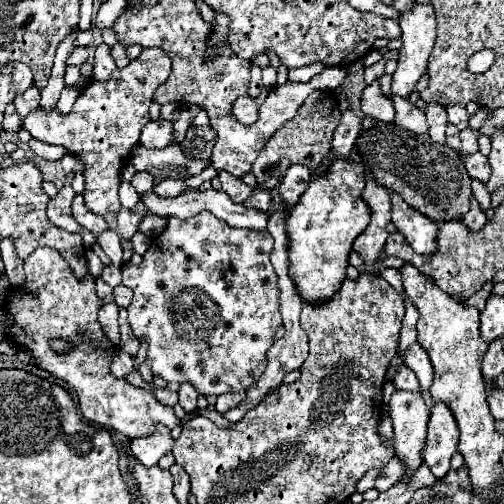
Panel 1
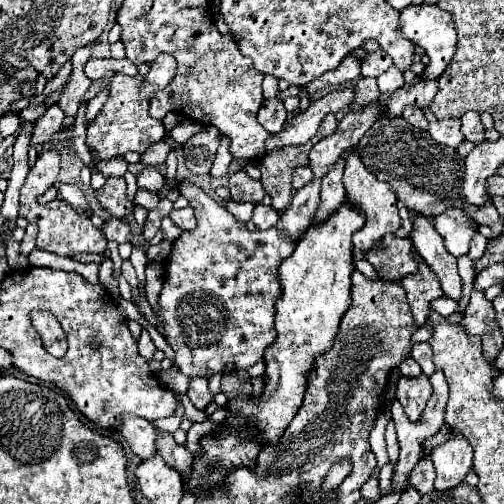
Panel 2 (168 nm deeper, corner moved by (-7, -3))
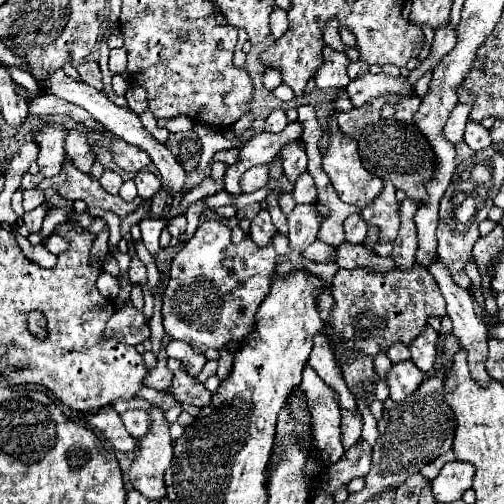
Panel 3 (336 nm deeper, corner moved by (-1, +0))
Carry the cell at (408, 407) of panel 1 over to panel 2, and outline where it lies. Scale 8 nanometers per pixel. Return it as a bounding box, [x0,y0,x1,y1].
[396,373,432,421]

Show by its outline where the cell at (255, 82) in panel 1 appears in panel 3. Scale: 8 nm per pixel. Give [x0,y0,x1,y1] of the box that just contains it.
[264,68,282,90]

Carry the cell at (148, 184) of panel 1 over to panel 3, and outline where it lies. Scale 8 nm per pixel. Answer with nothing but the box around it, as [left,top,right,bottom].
[134,170,160,198]

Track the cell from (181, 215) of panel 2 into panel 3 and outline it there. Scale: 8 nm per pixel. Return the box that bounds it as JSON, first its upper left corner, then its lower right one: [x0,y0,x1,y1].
[168,214,186,238]

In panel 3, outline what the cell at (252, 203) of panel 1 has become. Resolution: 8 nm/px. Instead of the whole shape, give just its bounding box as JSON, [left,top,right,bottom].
[250,210,276,246]

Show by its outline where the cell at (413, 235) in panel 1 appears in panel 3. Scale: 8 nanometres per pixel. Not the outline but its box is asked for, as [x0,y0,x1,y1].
[428,258,490,386]

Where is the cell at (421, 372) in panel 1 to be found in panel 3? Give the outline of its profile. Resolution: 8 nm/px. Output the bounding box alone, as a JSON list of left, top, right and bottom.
[410,326,438,374]

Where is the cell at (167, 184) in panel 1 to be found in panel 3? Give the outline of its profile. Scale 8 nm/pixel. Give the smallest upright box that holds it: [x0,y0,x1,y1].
[120,180,138,202]

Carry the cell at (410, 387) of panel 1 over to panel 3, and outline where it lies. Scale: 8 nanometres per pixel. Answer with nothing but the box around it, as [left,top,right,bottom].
[386,342,410,364]

